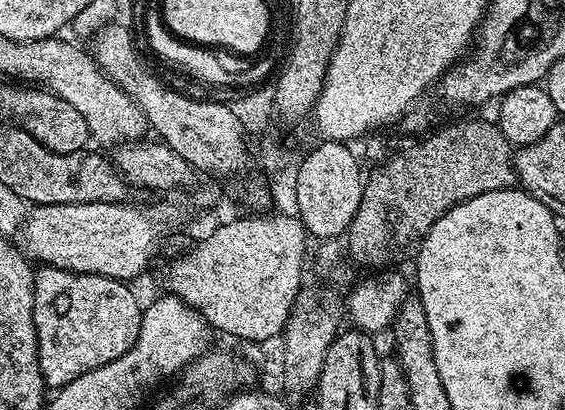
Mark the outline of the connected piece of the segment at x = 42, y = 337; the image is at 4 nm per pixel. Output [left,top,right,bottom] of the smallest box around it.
[34,265,142,388]

